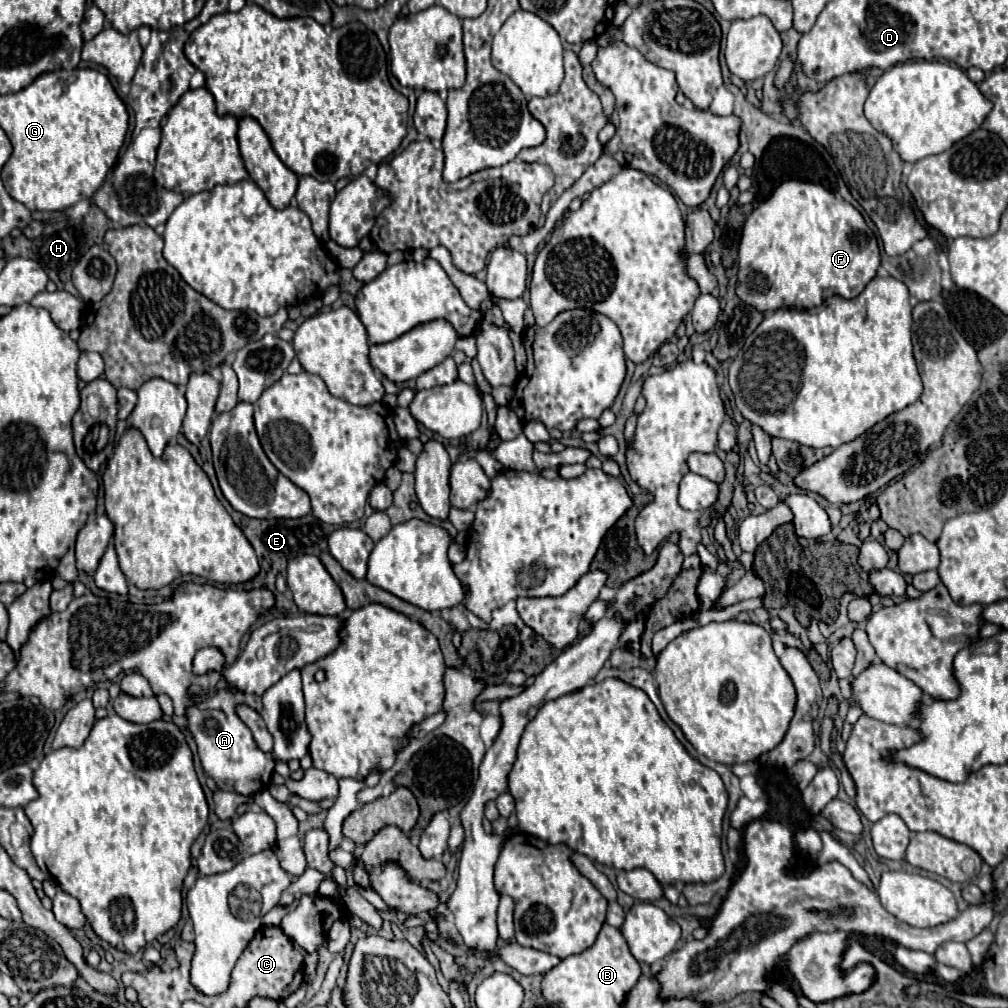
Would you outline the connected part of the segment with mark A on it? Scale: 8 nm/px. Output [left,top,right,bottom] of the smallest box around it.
[188,688,276,795]

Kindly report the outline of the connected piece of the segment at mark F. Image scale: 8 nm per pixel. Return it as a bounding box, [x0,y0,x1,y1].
[736,181,880,311]

